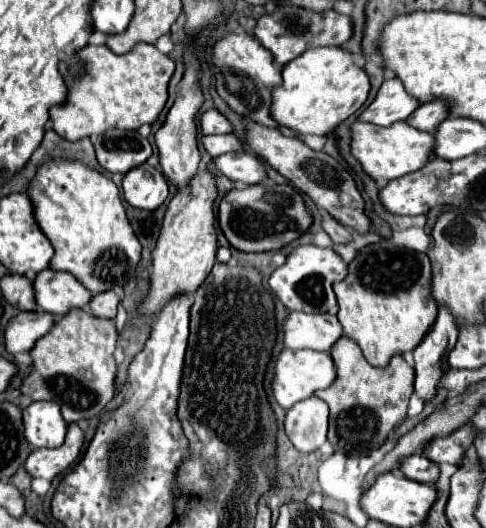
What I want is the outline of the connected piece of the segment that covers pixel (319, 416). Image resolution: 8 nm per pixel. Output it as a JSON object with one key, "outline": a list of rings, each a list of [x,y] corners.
{"outline":[[[312,396],[302,402],[296,402],[284,418],[284,430],[292,446],[310,454],[316,452],[326,442],[328,430],[328,406],[320,398]]]}

